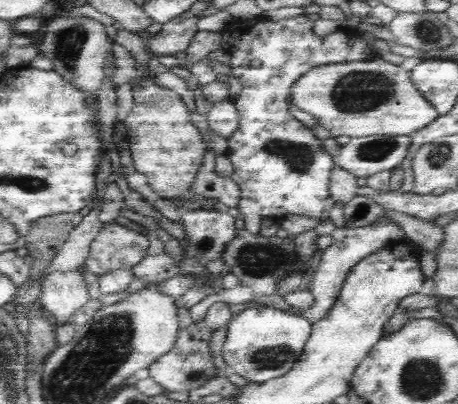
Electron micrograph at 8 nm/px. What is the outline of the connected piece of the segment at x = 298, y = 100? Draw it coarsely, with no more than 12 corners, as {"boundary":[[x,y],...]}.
{"boundary":[[381,57],[315,67],[293,103],[333,137],[410,137],[440,117]]}

